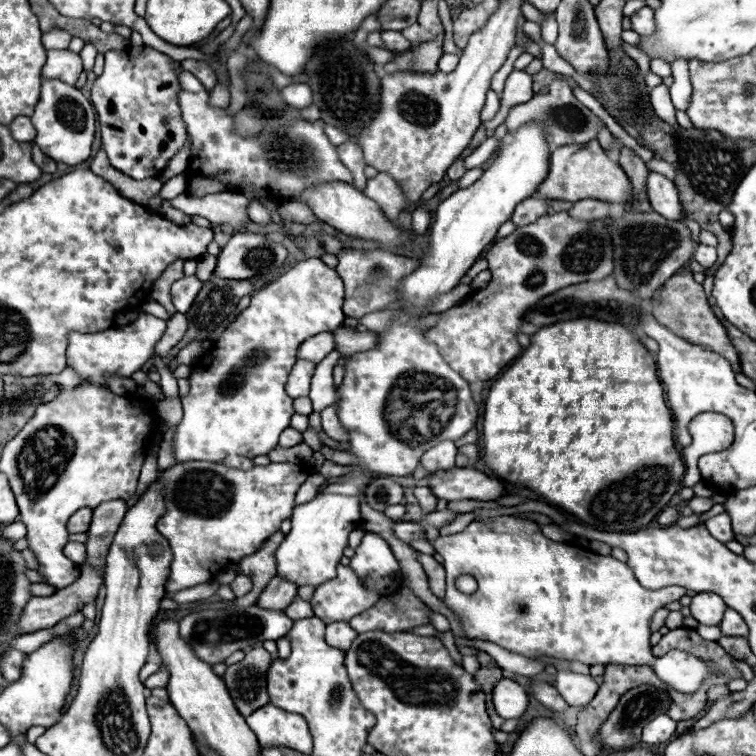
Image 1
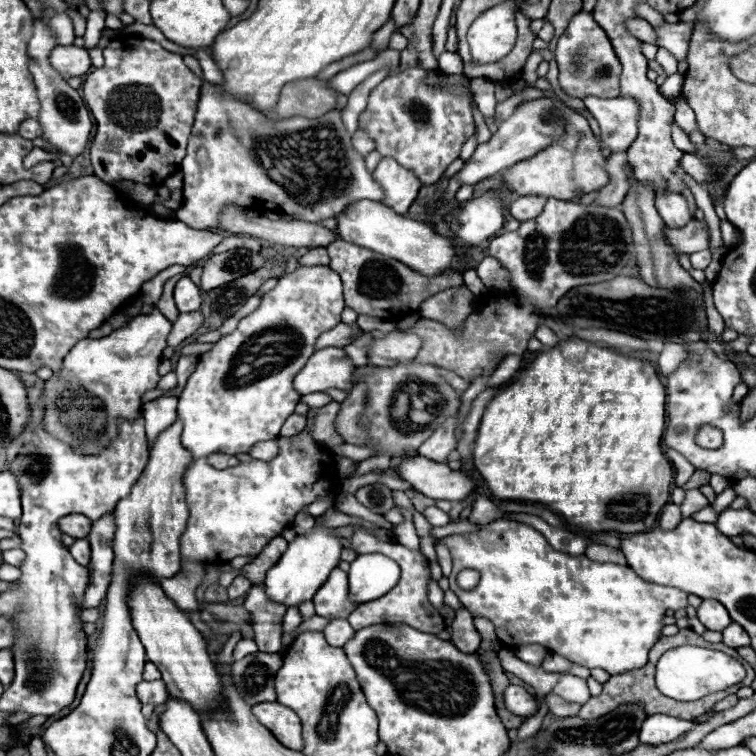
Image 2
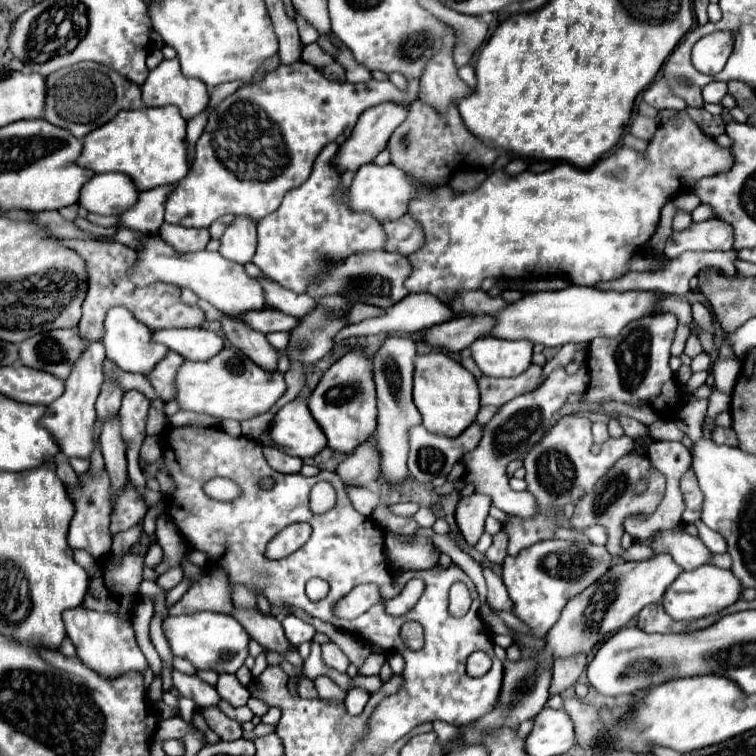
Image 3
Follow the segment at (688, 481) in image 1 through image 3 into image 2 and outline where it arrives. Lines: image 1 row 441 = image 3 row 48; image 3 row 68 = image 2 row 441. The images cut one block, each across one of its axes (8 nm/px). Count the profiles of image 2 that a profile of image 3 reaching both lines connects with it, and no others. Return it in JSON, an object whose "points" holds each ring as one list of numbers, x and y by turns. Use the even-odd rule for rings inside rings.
{"points":[[706,425,696,435,696,443,701,443,702,448,718,449,723,444,723,434,718,428]]}

